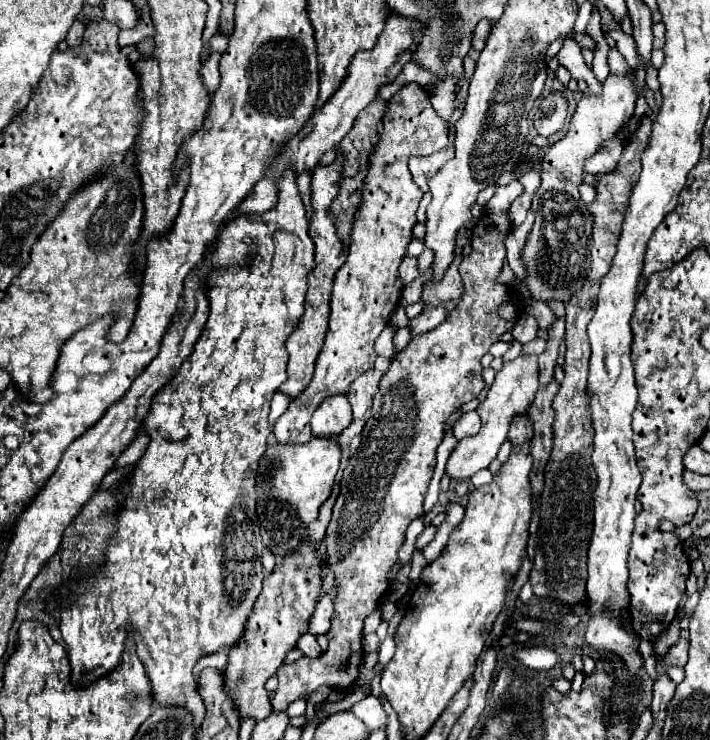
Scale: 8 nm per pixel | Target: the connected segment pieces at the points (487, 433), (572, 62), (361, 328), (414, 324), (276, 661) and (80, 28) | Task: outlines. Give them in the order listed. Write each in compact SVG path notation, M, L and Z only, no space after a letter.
M519 355L515 361L503 365L503 369L495 375L495 383L487 395L487 399L479 405L477 413L481 417L481 431L475 437L467 437L455 445L447 461L447 475L455 481L463 481L473 477L477 471L487 469L489 463L497 457L501 443L507 439L509 425L517 413L525 413L539 389L537 379L537 357L533 355Z
M571 39L565 41L563 49L557 53L559 57L559 63L565 65L569 71L571 71L571 77L573 79L583 79L583 81L589 81L589 79L595 79L593 71L585 65L585 59L581 55L581 49L577 43L573 43Z
M407 83L387 103L383 133L369 159L361 203L355 211L349 255L335 275L329 329L315 363L315 375L307 389L277 419L273 433L279 443L307 443L311 439L309 419L317 405L333 393L347 393L351 383L375 363L373 343L387 327L391 311L399 305L403 291L399 265L405 257L411 229L417 223L415 211L423 197L411 179L407 161L413 155L431 155L449 145L449 123L435 113L429 97L429 91L421 85Z
M441 303L437 307L425 307L421 311L421 315L417 315L415 319L409 319L409 323L407 323L407 327L411 331L411 337L435 329L447 317L447 313L449 313L451 307L453 307L451 303Z
M303 539L295 553L287 555L275 569L263 579L263 591L253 605L253 613L247 619L245 631L239 641L229 649L227 661L227 693L239 705L241 717L253 717L261 721L271 715L271 699L265 691L269 677L283 665L287 653L297 647L297 639L309 631L309 619L315 611L321 587L323 587L323 559L317 557L317 545Z
M75 21L65 37L67 45L79 45L81 43L81 37L83 37L83 31L85 31L85 25L81 21Z

